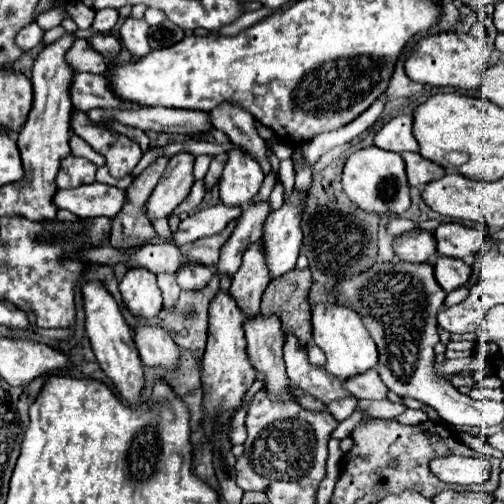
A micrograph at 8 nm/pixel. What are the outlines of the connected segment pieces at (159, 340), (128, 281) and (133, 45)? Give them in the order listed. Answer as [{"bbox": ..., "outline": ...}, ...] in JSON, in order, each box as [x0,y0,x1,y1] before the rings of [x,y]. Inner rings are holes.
[{"bbox":[134,324,180,368],"outline":[[[138,324],[134,328],[134,342],[140,360],[146,366],[162,366],[162,368],[178,366],[178,356],[180,356],[178,346],[160,326]]]},{"bbox":[120,266,162,316],"outline":[[[142,266],[126,270],[120,280],[120,294],[134,316],[156,316],[162,308],[162,292],[156,276]]]},{"bbox":[120,18,150,58],"outline":[[[126,18],[122,28],[120,28],[120,36],[122,36],[122,42],[126,44],[126,48],[134,54],[134,58],[140,58],[144,56],[146,52],[150,52],[150,46],[148,46],[148,22],[144,18]]]}]

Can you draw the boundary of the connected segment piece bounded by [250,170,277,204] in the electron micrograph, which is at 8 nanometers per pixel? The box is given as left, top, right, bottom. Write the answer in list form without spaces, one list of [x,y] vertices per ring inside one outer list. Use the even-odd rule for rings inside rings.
[[[271,170],[268,175],[263,180],[262,186],[259,190],[259,193],[256,195],[256,198],[250,202],[250,204],[256,204],[256,202],[262,202],[264,200],[269,200],[270,194],[275,185],[276,175]]]

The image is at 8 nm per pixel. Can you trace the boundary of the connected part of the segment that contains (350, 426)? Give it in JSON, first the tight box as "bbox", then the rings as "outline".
{"bbox":[332,412,362,438],"outline":[[[354,412],[350,418],[346,418],[344,422],[340,422],[338,424],[338,428],[334,430],[334,434],[332,434],[332,438],[346,438],[346,436],[350,436],[350,432],[360,424],[360,418],[362,418],[362,412]]]}

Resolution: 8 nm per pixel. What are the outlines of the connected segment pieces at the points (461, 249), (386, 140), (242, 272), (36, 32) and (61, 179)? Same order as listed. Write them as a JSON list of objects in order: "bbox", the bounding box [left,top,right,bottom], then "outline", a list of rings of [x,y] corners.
[{"bbox":[434,222,486,260],"outline":[[[450,222],[450,224],[440,224],[434,236],[438,242],[438,254],[466,260],[480,252],[486,232],[472,226]]]},{"bbox":[374,114,418,152],"outline":[[[406,114],[392,118],[374,136],[374,144],[390,152],[418,152],[418,142],[412,136],[412,124],[414,124],[412,116]]]},{"bbox":[230,240,272,316],"outline":[[[258,240],[244,252],[242,266],[234,274],[232,286],[230,286],[230,294],[232,298],[236,298],[244,316],[248,316],[248,312],[260,312],[258,308],[260,296],[266,284],[270,284],[270,280],[272,278],[264,256],[264,246],[262,246],[262,240]]]},{"bbox":[22,24,44,50],"outline":[[[30,24],[30,26],[24,28],[24,32],[22,32],[22,48],[32,50],[36,44],[42,42],[42,36],[44,36],[44,30],[42,30],[38,24]]]},{"bbox":[56,154,96,188],"outline":[[[68,154],[60,162],[56,184],[58,188],[76,188],[84,182],[94,182],[94,178],[96,178],[96,166],[90,160]]]}]

